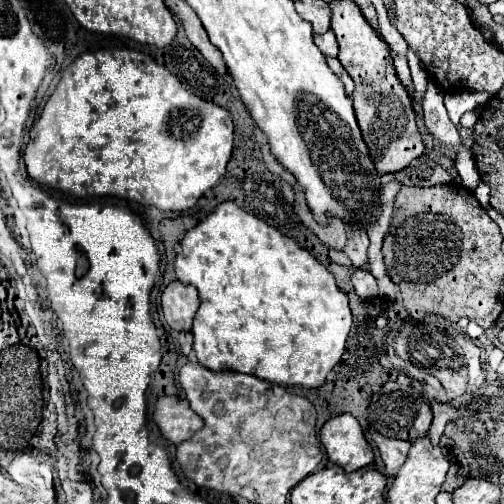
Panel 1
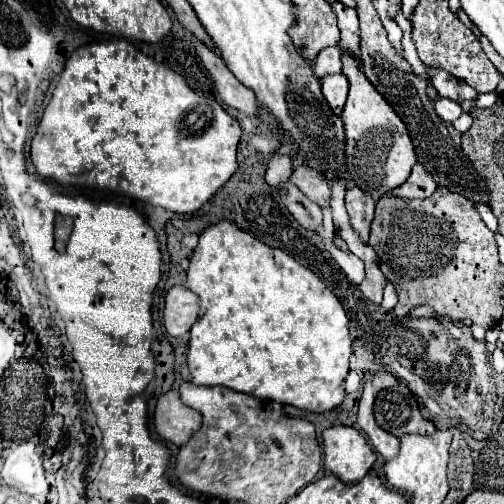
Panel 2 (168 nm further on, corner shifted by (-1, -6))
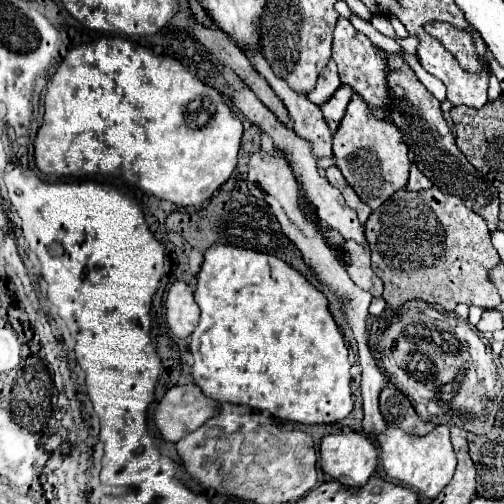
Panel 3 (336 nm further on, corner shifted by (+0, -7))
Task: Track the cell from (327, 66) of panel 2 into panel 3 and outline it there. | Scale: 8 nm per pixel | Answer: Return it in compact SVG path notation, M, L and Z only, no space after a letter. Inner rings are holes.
M330 60L326 64L326 68L322 70L320 78L318 78L318 84L316 88L308 94L308 100L314 102L316 106L324 104L326 100L332 98L332 94L340 88L340 76L338 76L338 68L336 68L336 62Z

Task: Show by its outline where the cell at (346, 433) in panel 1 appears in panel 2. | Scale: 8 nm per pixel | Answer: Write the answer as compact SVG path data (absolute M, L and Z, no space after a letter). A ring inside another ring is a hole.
M329 427L323 431L325 467L343 483L361 481L375 463L375 451L353 427Z

